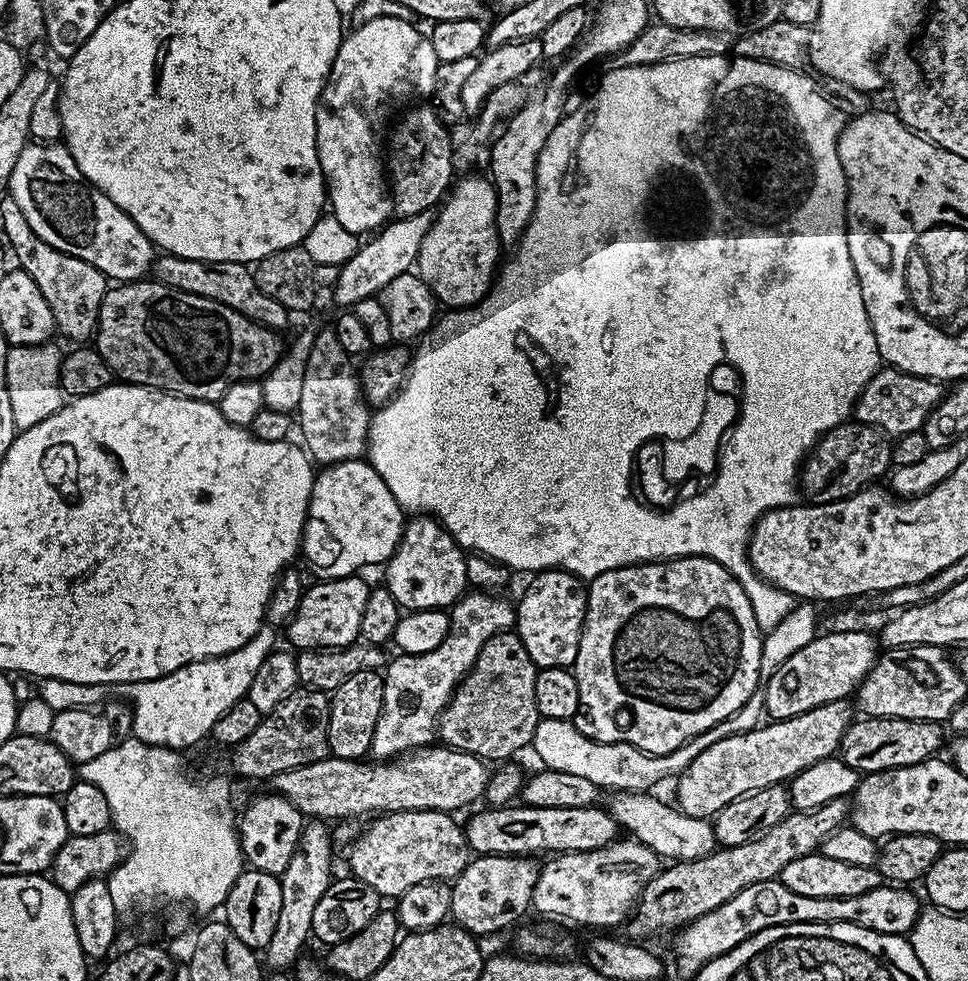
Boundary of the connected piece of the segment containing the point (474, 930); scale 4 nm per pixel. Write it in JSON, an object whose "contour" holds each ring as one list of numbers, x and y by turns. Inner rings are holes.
{"contour":[[477,855,469,859,468,865,450,884,451,919,459,928,464,928,477,938,492,936,503,928,511,929,519,925,533,907,532,895,541,869,541,865,534,861,527,855]]}

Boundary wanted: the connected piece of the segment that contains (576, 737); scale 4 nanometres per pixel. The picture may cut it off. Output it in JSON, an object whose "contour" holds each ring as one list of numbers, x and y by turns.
{"contour":[[754,695,730,718,718,722,718,726,698,734,693,740,687,740,685,744,678,746,678,750,670,750,670,754,665,756,649,756,647,752,640,752,629,744,599,744,596,740,586,738,577,730,575,723,567,720,541,719,532,735,531,747,536,748,536,756,544,763,541,765,545,769,590,778,590,782,594,782,601,790,616,788,612,790,642,792,655,789,652,787,667,776,679,777,684,768,690,766,690,762,694,762,694,758,702,754,702,750,714,746,714,742,722,742,722,738,730,738,734,734,757,727,765,712,763,695]]}

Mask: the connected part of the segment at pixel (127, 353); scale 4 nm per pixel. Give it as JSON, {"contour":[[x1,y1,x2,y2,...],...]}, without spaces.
{"contour":[[145,278,109,287,98,314,94,347,110,366,113,377,123,383,141,384,191,400,218,402,231,384,259,381,279,362,286,344,276,336,279,335,273,329,264,328,255,320,230,310,230,306,222,306,222,302,198,294,186,294,155,278]]}

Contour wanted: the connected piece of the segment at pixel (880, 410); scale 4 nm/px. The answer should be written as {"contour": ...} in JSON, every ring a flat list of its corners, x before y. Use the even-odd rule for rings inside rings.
{"contour":[[884,366,870,378,870,382,856,399,854,416,862,424,873,424,874,427,881,428,889,438,905,436,923,429,926,418,945,395,945,385,939,380,906,374,899,372,897,368]]}

